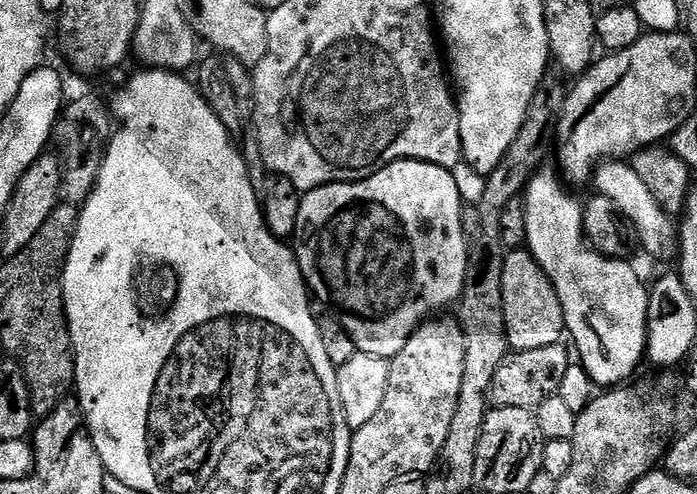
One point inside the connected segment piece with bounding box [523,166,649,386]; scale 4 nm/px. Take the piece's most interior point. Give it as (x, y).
(605, 304)

